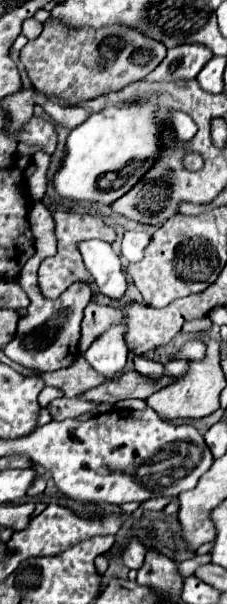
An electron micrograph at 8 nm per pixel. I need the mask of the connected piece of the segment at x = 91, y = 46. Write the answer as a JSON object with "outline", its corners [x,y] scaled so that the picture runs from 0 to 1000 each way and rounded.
{"outline":[[[203,33],[194,50],[159,66],[132,66],[97,83],[88,83],[88,103],[115,109],[123,129],[141,142],[203,159],[247,159],[273,166],[300,166],[308,172],[379,169],[423,159],[511,152],[581,136],[608,136],[643,129],[731,93],[731,76],[705,73],[696,66],[670,66],[634,56],[617,56],[590,46],[564,43],[467,43],[467,46],[300,46],[273,33]]]}

